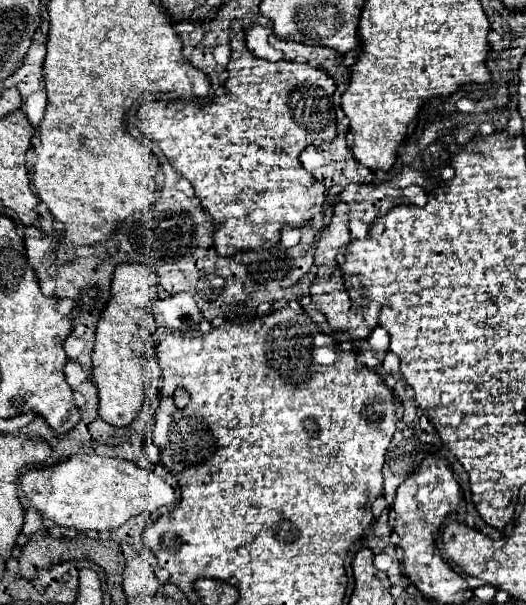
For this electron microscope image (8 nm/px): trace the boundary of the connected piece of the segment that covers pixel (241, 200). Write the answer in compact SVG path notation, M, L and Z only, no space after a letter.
M235 20L231 24L231 60L227 64L227 82L223 86L223 94L217 96L211 104L203 106L203 108L193 108L193 106L187 106L187 102L183 106L175 106L173 100L151 100L151 102L145 102L141 108L139 108L139 114L137 114L137 128L147 134L149 138L159 138L157 140L157 146L161 148L161 152L165 154L165 158L169 160L169 164L183 176L191 182L193 190L195 190L195 196L201 200L201 206L205 208L205 212L211 216L213 220L213 226L215 226L215 250L219 256L235 256L235 252L239 250L253 250L253 248L261 248L265 246L267 242L271 244L279 244L281 240L281 230L285 226L291 226L291 228L299 228L307 222L313 220L315 214L321 214L323 212L323 202L325 202L325 186L321 182L317 182L299 162L299 154L311 146L311 144L317 144L317 142L323 142L323 140L335 140L337 138L337 118L335 118L335 108L333 108L333 92L335 92L335 82L333 78L323 72L321 68L311 68L307 64L295 64L295 62L287 62L287 60L279 60L279 62L267 62L267 60L261 60L257 56L253 56L247 46L245 46L245 32L243 32L243 24L239 20Z

